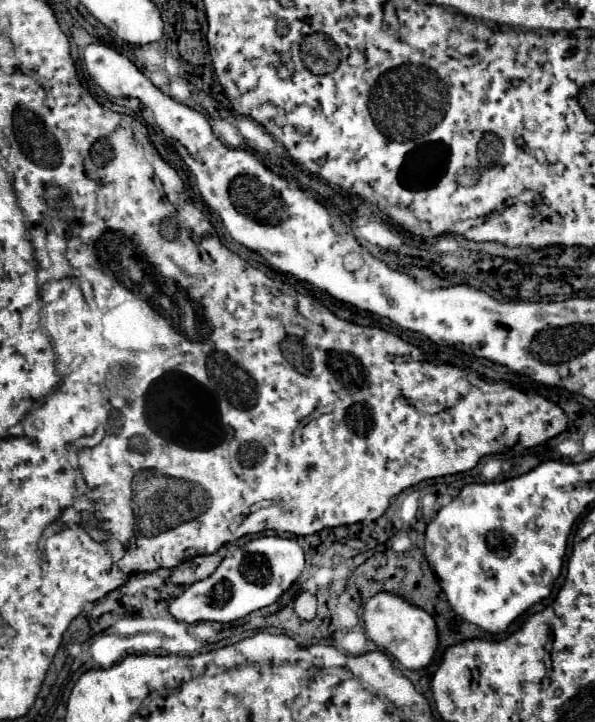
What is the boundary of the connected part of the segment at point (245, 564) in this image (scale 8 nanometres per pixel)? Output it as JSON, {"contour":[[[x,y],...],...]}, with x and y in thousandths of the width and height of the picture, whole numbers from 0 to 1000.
{"contour":[[[437,742],[403,756],[390,770],[376,773],[363,792],[316,812],[282,839],[282,848],[313,864],[329,861],[390,861],[413,850],[461,837],[504,798],[511,787],[511,765],[491,745]]]}

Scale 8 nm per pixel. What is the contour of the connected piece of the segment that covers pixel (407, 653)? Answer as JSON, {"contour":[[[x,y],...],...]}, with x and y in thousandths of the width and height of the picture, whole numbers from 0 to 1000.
{"contour":[[[635,820],[615,831],[608,856],[612,856],[612,870],[618,884],[632,895],[652,900],[662,911],[669,911],[679,925],[706,928],[726,920],[729,906],[736,900],[736,870],[729,856],[716,845],[694,839],[672,823]]]}

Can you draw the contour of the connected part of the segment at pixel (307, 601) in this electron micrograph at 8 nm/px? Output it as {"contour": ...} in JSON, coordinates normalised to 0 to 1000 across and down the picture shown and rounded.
{"contour":[[[508,820],[494,828],[494,845],[508,859],[524,859],[531,853],[531,825]]]}

